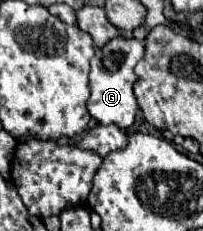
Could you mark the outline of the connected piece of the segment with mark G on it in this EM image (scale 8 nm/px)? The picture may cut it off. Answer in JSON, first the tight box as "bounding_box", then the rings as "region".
{"bounding_box":[87,38,145,130],"region":[[[113,38],[103,48],[95,50],[95,56],[91,60],[91,72],[89,72],[91,96],[87,100],[87,110],[89,116],[95,118],[99,124],[103,126],[115,124],[123,130],[127,130],[133,124],[137,112],[137,100],[133,94],[133,84],[137,76],[133,68],[143,58],[143,52],[145,52],[143,42],[135,38]]]}

